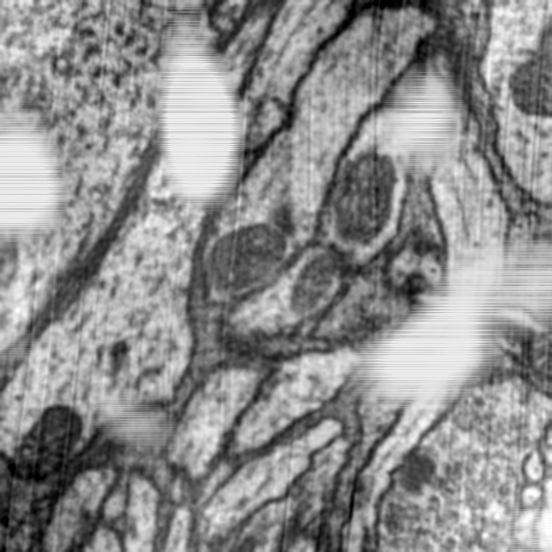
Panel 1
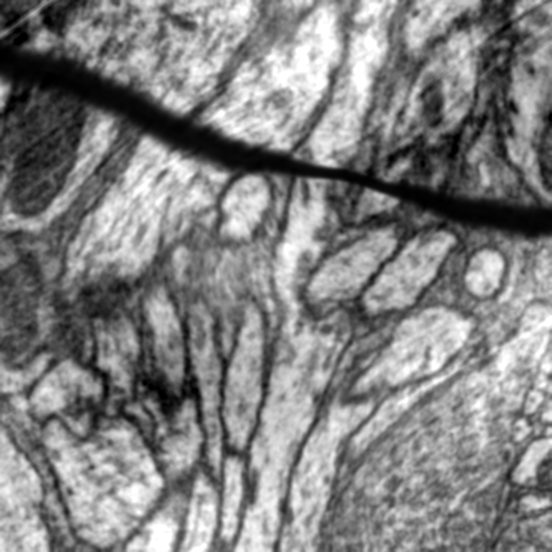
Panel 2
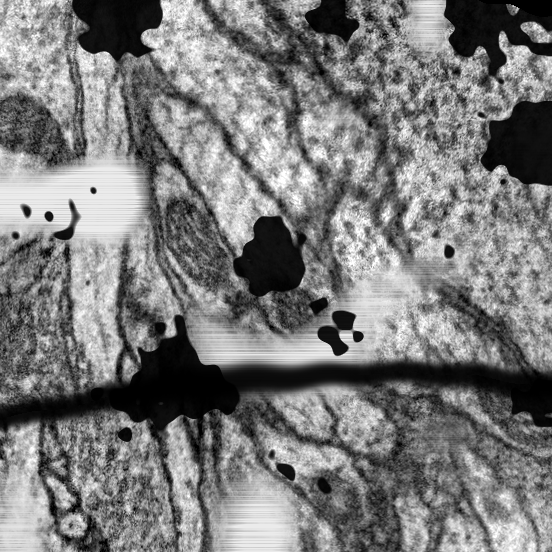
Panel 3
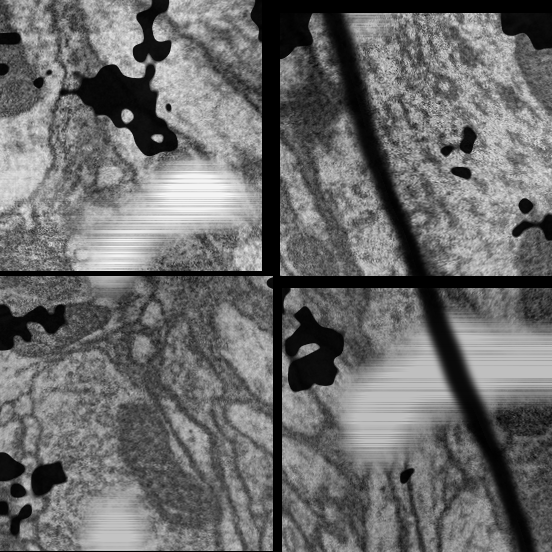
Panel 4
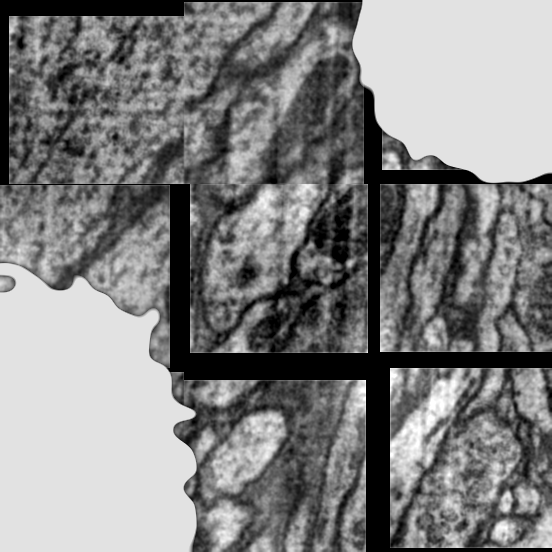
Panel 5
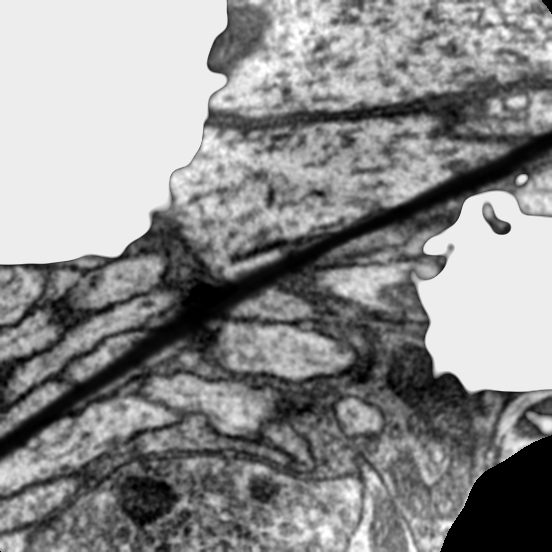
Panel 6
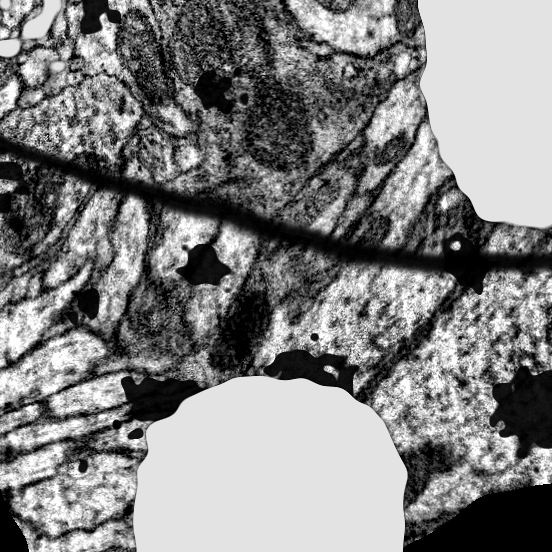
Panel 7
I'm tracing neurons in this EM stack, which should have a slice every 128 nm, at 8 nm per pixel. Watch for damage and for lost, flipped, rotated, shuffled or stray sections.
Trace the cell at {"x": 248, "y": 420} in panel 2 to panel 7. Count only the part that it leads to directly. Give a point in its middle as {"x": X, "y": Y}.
{"x": 104, "y": 393}

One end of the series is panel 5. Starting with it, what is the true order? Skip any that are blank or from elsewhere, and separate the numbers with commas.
5, 3, 1, 4, 7, 6, 2

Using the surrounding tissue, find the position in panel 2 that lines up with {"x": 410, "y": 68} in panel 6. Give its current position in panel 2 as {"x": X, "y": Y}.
{"x": 189, "y": 71}

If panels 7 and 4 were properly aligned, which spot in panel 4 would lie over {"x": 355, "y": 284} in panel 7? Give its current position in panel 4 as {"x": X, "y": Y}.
{"x": 343, "y": 220}

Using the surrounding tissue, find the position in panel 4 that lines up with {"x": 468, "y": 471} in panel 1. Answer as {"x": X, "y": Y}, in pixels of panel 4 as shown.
{"x": 109, "y": 457}

